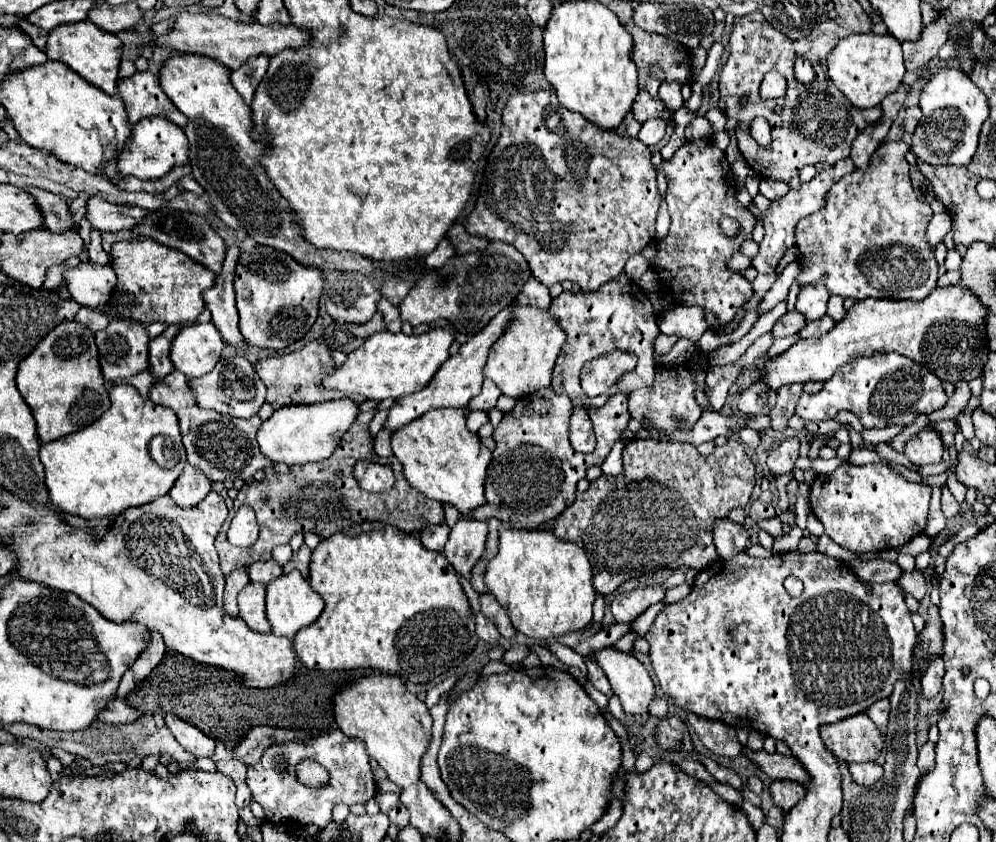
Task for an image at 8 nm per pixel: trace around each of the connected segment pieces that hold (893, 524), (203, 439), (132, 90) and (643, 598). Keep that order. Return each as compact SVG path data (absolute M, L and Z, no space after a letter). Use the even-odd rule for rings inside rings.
M843 462L831 474L819 474L811 484L811 510L823 522L825 534L859 554L901 548L927 526L931 486L909 482L885 464L855 466Z
M175 370L163 380L157 380L149 390L149 398L155 404L167 406L177 414L181 436L183 436L183 446L187 450L187 462L199 468L209 480L213 482L223 482L225 478L227 480L235 480L235 478L249 480L259 468L265 468L271 464L259 452L259 446L255 440L255 434L261 426L261 418L253 416L249 420L241 420L241 418L223 416L219 412L199 408L187 388L187 378L181 372Z
M151 70L135 72L133 76L119 80L119 92L131 124L137 124L147 116L161 116L177 126L187 124L187 116L175 108L171 98L163 92L159 76Z
M663 586L655 588L637 588L631 592L621 592L611 602L611 612L615 616L615 622L633 622L639 618L649 606L661 602L665 596Z

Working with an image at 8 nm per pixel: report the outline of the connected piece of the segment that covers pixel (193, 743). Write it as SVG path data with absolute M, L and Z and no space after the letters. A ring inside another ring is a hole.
M165 714L165 724L173 732L177 742L187 752L191 752L193 756L199 758L199 756L211 756L213 754L215 742L207 734L203 734L197 726L189 724L185 720L179 720L179 716L173 716L173 714Z

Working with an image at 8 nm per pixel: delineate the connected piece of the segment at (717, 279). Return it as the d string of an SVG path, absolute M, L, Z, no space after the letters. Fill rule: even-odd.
M699 138L697 142L683 144L673 154L673 158L663 160L657 166L657 172L665 174L669 180L665 202L669 204L671 228L667 236L657 242L655 260L651 266L651 270L659 278L659 290L649 292L647 296L653 306L665 310L661 302L661 290L667 290L673 298L671 304L697 304L713 312L717 324L723 326L733 320L737 308L749 302L753 294L751 282L747 282L743 274L735 276L727 272L727 260L733 252L739 250L743 240L751 238L755 220L751 212L737 202L737 188L731 164L727 162L725 152L715 146L713 138ZM723 216L739 222L741 232L735 238L727 236L721 230L719 220Z

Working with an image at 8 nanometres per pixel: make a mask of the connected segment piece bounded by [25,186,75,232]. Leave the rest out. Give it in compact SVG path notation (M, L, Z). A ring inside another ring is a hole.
M25 188L33 198L35 198L35 204L43 216L43 224L51 230L67 230L67 228L73 228L75 224L71 222L69 218L69 210L67 210L67 200L57 196L57 194L51 194L47 190L41 190L41 188Z

